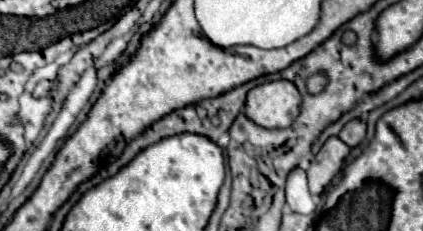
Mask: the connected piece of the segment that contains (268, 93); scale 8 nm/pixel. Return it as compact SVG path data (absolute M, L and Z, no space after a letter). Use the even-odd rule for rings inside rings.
M289 80L267 82L251 88L245 102L245 116L257 126L275 130L287 128L299 116L299 90Z

